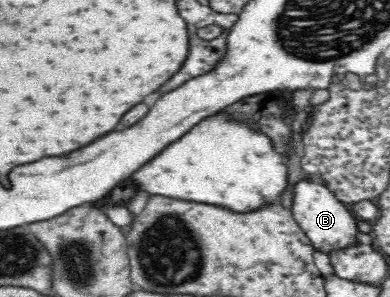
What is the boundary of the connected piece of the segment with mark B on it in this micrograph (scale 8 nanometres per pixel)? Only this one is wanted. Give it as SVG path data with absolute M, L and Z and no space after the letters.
M303 179L293 189L292 214L297 225L306 233L314 249L329 255L333 251L347 249L347 246L357 245L357 222L345 204L339 201L332 191L322 183Z

